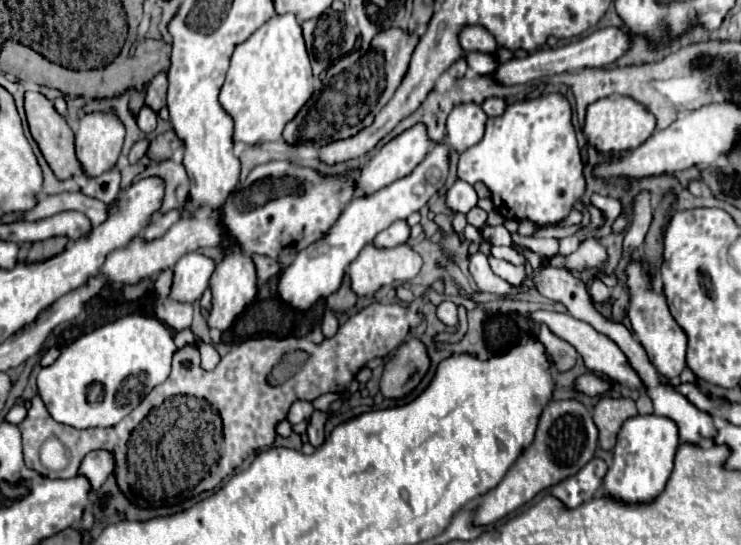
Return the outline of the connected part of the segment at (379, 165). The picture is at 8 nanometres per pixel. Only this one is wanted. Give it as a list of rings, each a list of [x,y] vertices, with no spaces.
[[[417,124],[409,130],[405,130],[403,134],[399,134],[391,142],[387,142],[367,164],[363,164],[363,168],[359,170],[359,176],[355,178],[355,190],[361,190],[361,194],[369,196],[369,194],[393,184],[395,180],[405,178],[427,156],[429,146],[431,146],[431,140],[427,138],[427,132],[425,132],[423,124]]]

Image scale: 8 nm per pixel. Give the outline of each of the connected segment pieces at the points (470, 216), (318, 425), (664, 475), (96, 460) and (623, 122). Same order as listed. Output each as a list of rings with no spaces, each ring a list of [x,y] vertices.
[[[475,206],[475,208],[471,208],[465,216],[467,216],[467,222],[469,222],[469,224],[473,224],[475,228],[481,228],[481,226],[485,224],[485,220],[487,220],[487,212],[485,212],[485,210],[481,210],[481,208],[477,208],[477,206]]]
[[[315,410],[309,418],[307,436],[309,436],[309,442],[311,442],[313,448],[319,448],[325,440],[325,420],[327,420],[327,414],[319,412],[319,410]]]
[[[649,414],[625,420],[625,424],[619,430],[617,444],[613,448],[613,464],[607,468],[607,474],[603,478],[603,494],[611,496],[617,502],[653,502],[663,492],[671,476],[677,446],[679,432],[675,422],[669,418]]]
[[[95,450],[83,458],[83,462],[79,466],[79,474],[89,480],[91,492],[97,492],[101,488],[101,484],[105,482],[105,478],[113,472],[113,468],[115,468],[113,454],[105,452],[105,450]]]
[[[605,98],[589,106],[585,118],[585,136],[601,154],[631,152],[653,134],[655,124],[655,116],[633,98]]]

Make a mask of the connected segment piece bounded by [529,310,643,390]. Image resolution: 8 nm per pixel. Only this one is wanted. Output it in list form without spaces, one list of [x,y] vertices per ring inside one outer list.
[[[547,310],[531,312],[529,318],[537,320],[539,324],[547,324],[549,330],[551,330],[555,336],[559,336],[559,338],[563,338],[565,342],[569,342],[571,346],[575,346],[575,350],[581,354],[581,358],[583,358],[583,362],[585,362],[585,366],[587,366],[589,370],[599,372],[599,374],[605,374],[605,376],[609,376],[611,380],[615,380],[615,382],[619,382],[619,384],[623,384],[623,386],[631,386],[631,388],[635,388],[635,390],[639,390],[639,388],[643,386],[641,380],[639,380],[639,376],[635,374],[635,370],[629,366],[625,354],[619,350],[619,346],[617,346],[613,340],[609,340],[605,334],[599,334],[593,326],[589,326],[589,324],[585,324],[585,322],[581,322],[581,320],[573,318],[573,316],[569,316],[569,314],[547,312]]]

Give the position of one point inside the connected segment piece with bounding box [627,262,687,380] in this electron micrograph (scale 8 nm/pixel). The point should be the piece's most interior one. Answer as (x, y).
(665, 343)

